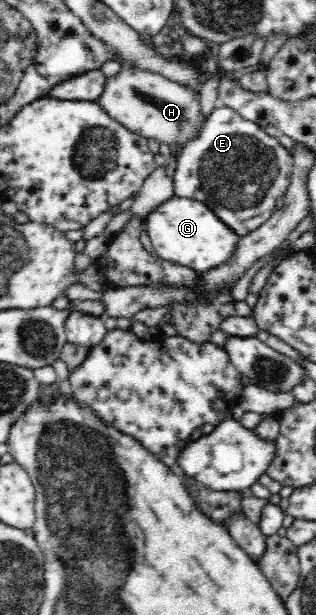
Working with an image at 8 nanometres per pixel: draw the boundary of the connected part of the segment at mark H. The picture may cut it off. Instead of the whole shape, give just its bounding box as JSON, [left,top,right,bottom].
[95,68,206,147]

